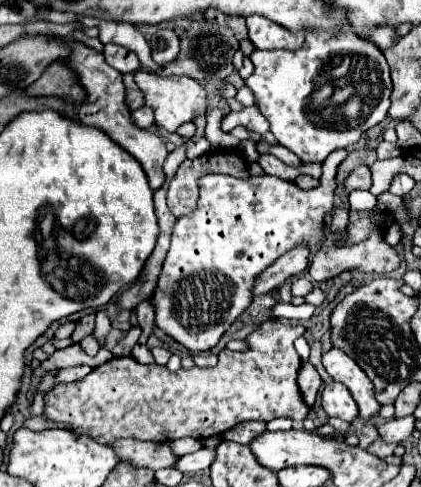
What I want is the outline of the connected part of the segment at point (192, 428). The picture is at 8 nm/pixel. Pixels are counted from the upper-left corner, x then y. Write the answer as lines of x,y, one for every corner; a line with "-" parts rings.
266,321
262,323
258,329
254,329
244,341
248,343
248,349
246,351
230,351
230,349
222,349
218,353
218,363
214,367
194,367
194,369
178,369
176,373
168,371
164,365
142,365
138,361
134,361
132,357
112,357
110,361
106,361
104,365
92,369
84,379
80,381
72,381
72,383
60,383
56,385
50,393
46,393
44,397
44,417
52,423
64,423
64,425
70,425
70,431
72,433
78,433
78,435
86,435
94,441
98,441
100,445
110,445
114,443
116,439
120,437
134,437
134,439
142,439
142,441
174,441
174,439
180,439
180,437
192,437
192,439
206,439
206,437
212,437
212,435
222,435
224,431
232,429
234,425
242,423
242,421
270,421
274,417
290,417
292,421
300,423
306,419
310,407
304,403
302,399
302,393
300,393
300,387
298,387
298,371
302,367
302,359
300,355
296,353
294,349
294,341
296,337
300,337
304,333
304,327
302,325
284,325
284,323
278,323
278,321

